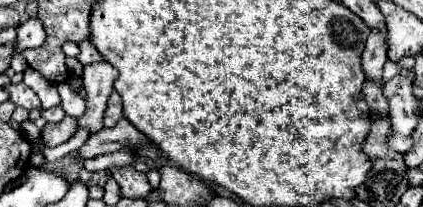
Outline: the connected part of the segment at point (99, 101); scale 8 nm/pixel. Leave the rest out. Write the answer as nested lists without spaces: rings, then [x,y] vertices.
[[[91,63],[83,71],[83,87],[87,91],[87,109],[77,119],[79,127],[85,127],[89,133],[95,133],[103,127],[103,113],[109,95],[113,93],[113,81],[117,77],[117,71],[107,63]]]

